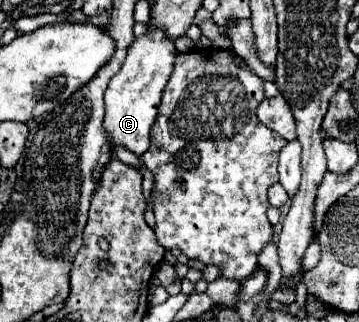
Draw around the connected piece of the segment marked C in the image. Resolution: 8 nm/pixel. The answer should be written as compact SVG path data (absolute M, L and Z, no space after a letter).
M148 30L138 36L128 48L128 56L120 68L120 72L112 78L106 90L106 116L104 130L108 134L108 142L112 142L112 156L118 148L126 148L136 156L142 156L150 146L150 128L156 120L162 90L170 78L172 66L176 58L174 42L164 38L162 30Z

